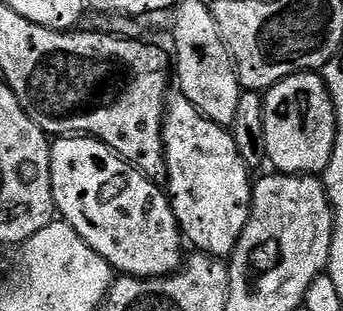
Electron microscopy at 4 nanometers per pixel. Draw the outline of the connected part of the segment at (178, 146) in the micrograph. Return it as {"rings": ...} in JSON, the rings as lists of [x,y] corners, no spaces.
{"rings":[[[179,92],[174,93],[168,99],[167,109],[165,112],[165,168],[167,171],[167,193],[169,203],[173,205],[173,211],[177,217],[177,223],[181,226],[181,233],[184,241],[189,242],[194,247],[194,251],[209,255],[210,258],[228,259],[232,255],[233,249],[239,244],[239,236],[243,236],[243,228],[249,219],[249,207],[253,201],[253,182],[251,181],[251,171],[245,165],[243,156],[239,156],[239,148],[235,148],[235,140],[232,133],[226,127],[220,126],[212,122],[207,116],[203,116],[203,112],[199,112],[199,108],[195,108],[195,104],[191,104]]]}

